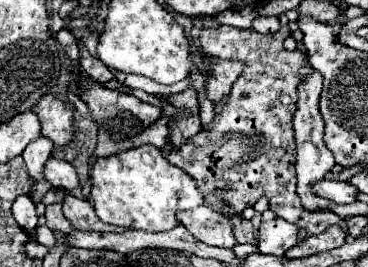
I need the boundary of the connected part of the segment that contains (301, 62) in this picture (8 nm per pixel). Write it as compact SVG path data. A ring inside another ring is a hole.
M234 26L204 28L200 32L204 54L222 60L238 58L244 62L244 70L232 84L228 100L214 104L214 120L208 126L202 126L200 134L186 140L180 148L162 150L162 154L170 164L182 168L196 180L206 204L216 212L224 216L240 216L244 208L266 196L268 206L276 216L304 228L308 236L316 236L332 224L346 228L346 222L328 210L308 212L302 208L296 194L296 146L292 118L298 102L298 84L312 72L312 66L308 64L306 52L288 52L282 46L288 36L288 26L268 36L252 28L238 30L238 34Z

